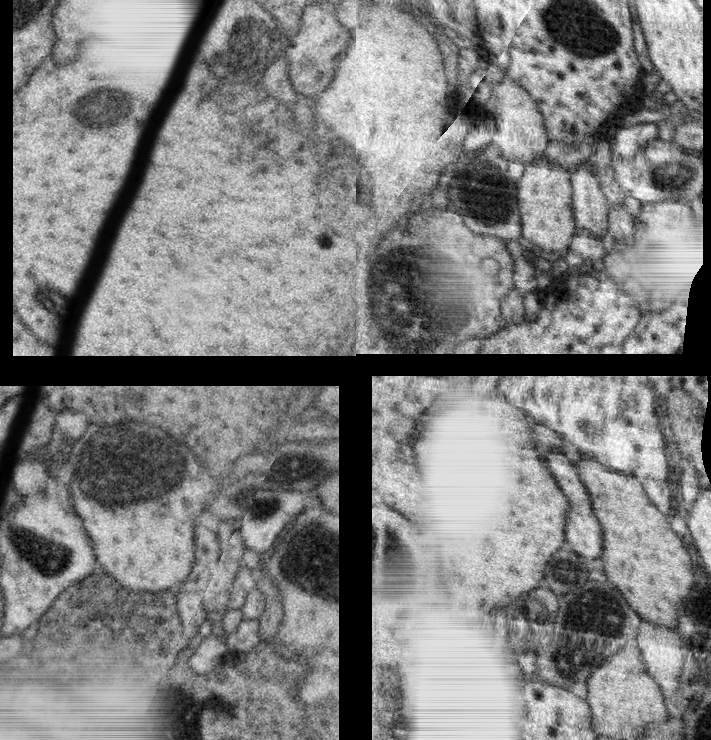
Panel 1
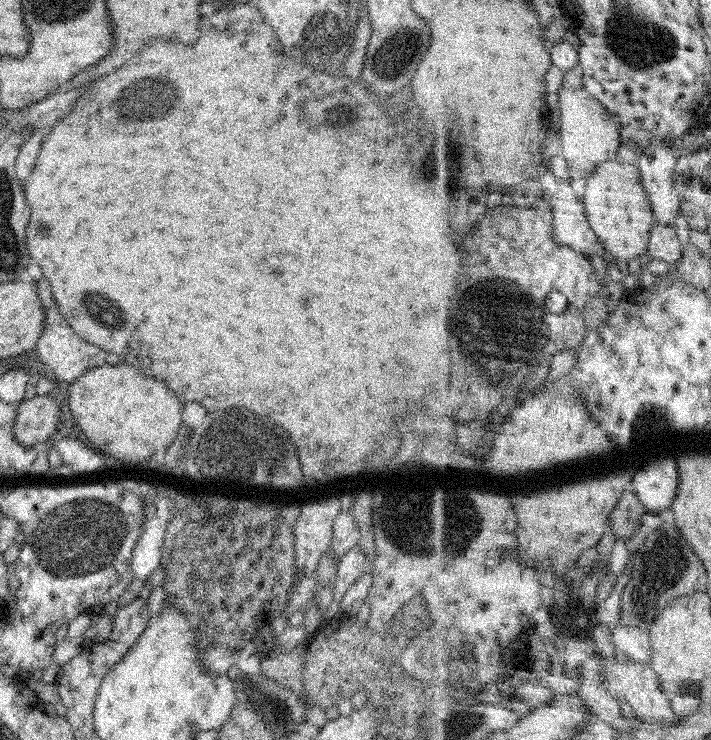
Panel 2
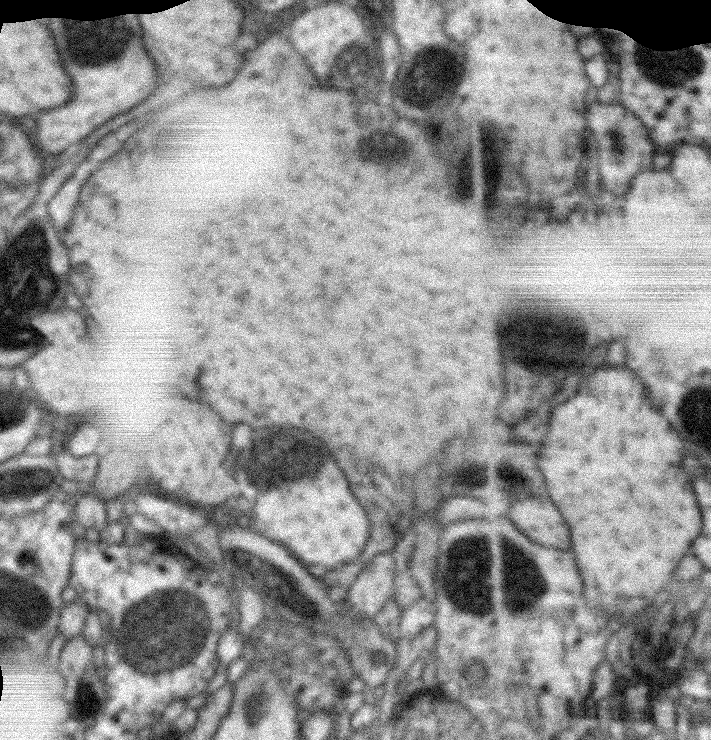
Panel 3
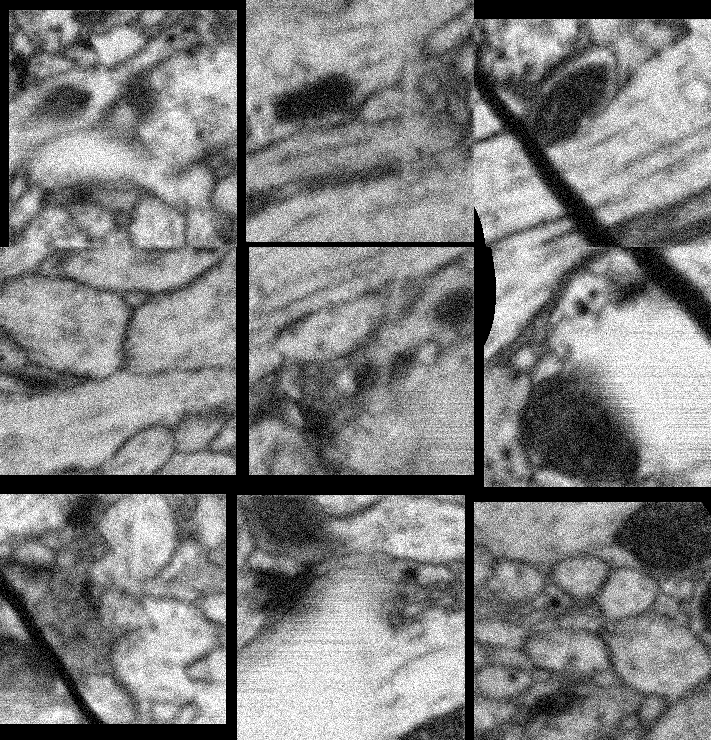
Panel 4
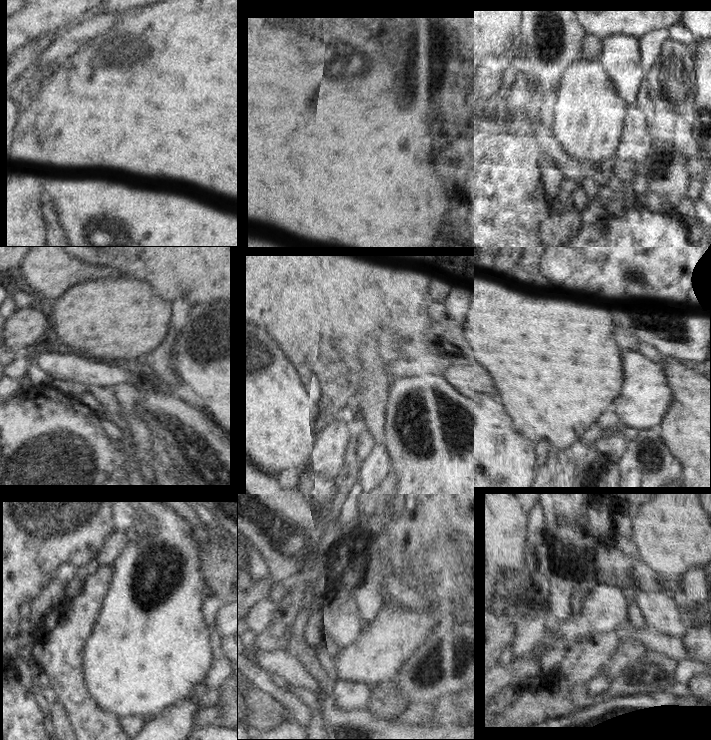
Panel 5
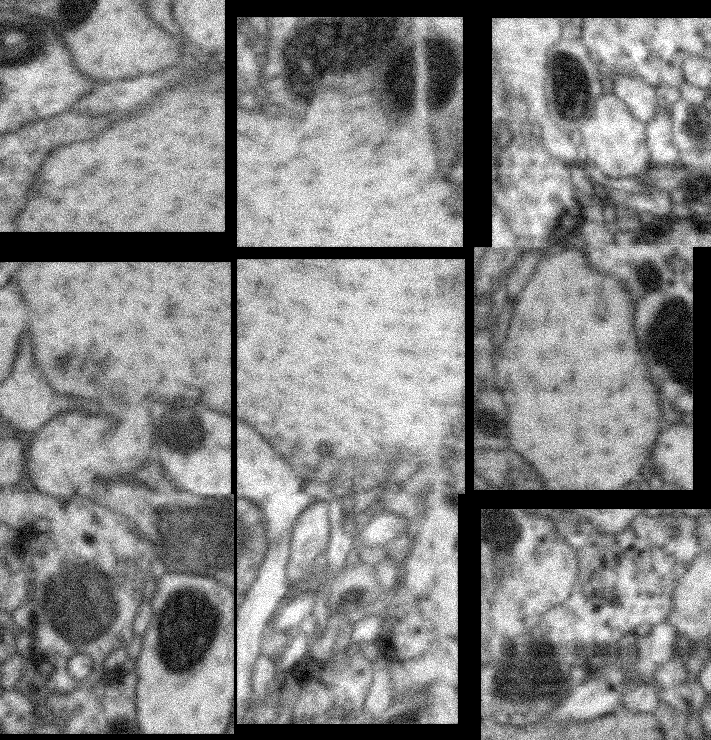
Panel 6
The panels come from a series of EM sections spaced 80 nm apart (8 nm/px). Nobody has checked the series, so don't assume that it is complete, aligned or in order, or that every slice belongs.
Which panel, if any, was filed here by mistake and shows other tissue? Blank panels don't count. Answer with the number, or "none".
4

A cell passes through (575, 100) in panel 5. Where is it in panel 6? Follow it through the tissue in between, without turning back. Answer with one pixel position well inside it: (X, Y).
(616, 140)

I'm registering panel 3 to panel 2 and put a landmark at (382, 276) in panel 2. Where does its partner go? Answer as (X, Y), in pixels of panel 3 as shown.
(424, 292)

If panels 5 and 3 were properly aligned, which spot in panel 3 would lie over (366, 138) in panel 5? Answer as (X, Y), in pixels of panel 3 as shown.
(427, 222)

